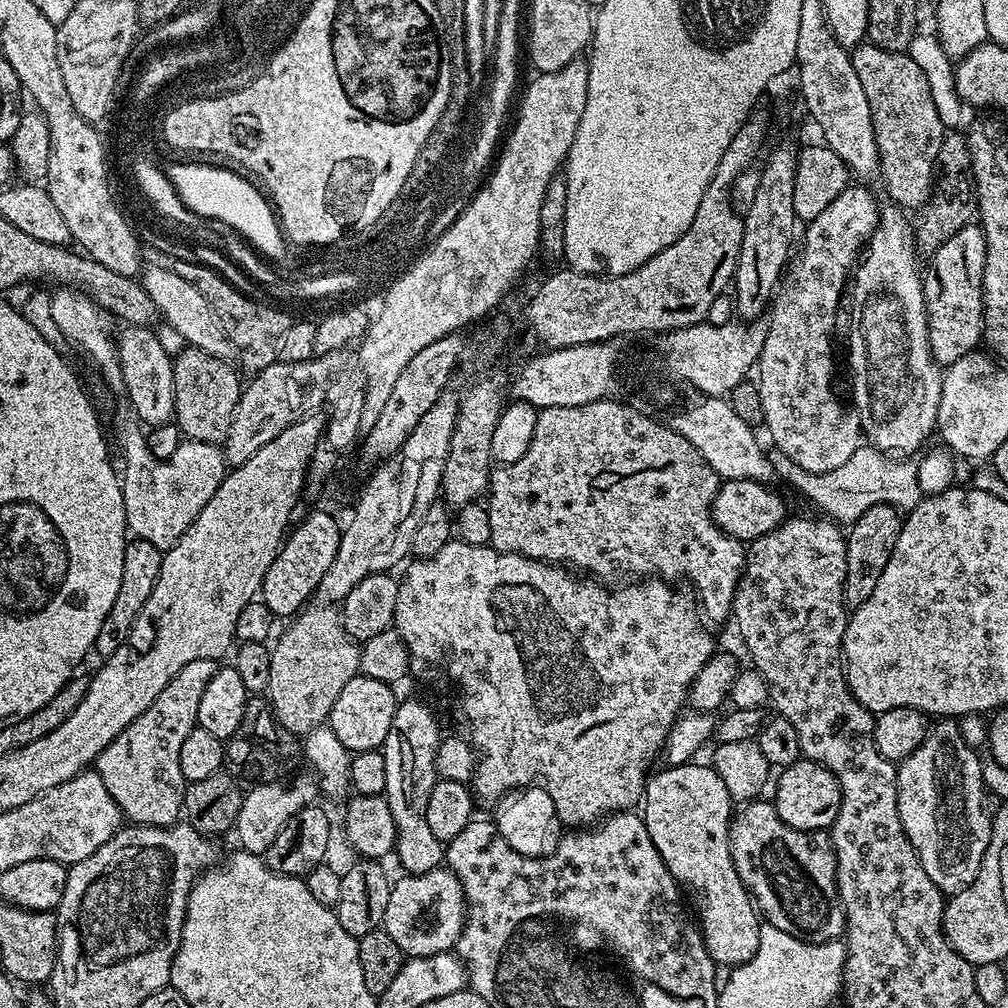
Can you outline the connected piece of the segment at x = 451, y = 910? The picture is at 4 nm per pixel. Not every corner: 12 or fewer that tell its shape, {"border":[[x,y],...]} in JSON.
{"border":[[447,867],[401,875],[384,932],[405,957],[451,953],[464,891]]}

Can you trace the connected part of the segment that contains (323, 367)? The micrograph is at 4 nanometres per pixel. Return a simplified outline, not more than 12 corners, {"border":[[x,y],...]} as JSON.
{"border":[[332,356],[277,362],[243,385],[225,461],[246,462],[323,405]]}

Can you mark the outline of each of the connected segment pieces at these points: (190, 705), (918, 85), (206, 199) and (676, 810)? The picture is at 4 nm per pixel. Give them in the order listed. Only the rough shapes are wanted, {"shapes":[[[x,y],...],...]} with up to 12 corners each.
{"shapes":[[[217,661],[182,666],[95,760],[133,825],[181,819],[178,758]],[[908,52],[850,55],[893,205],[919,210],[946,135]],[[166,168],[178,198],[201,218],[241,233],[261,257],[284,252],[279,223],[260,228],[269,201],[239,171]],[[707,763],[651,777],[644,825],[712,963],[762,920],[730,854],[734,801]]]}

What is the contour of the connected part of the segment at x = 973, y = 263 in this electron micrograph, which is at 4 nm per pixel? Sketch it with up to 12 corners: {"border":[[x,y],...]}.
{"border":[[967,224],[926,264],[928,341],[937,364],[984,335],[986,242]]}

